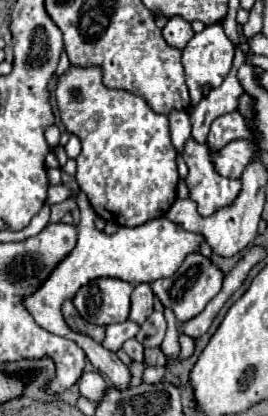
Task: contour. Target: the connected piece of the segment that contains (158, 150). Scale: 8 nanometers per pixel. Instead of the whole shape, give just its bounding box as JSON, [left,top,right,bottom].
[56,66,178,226]

